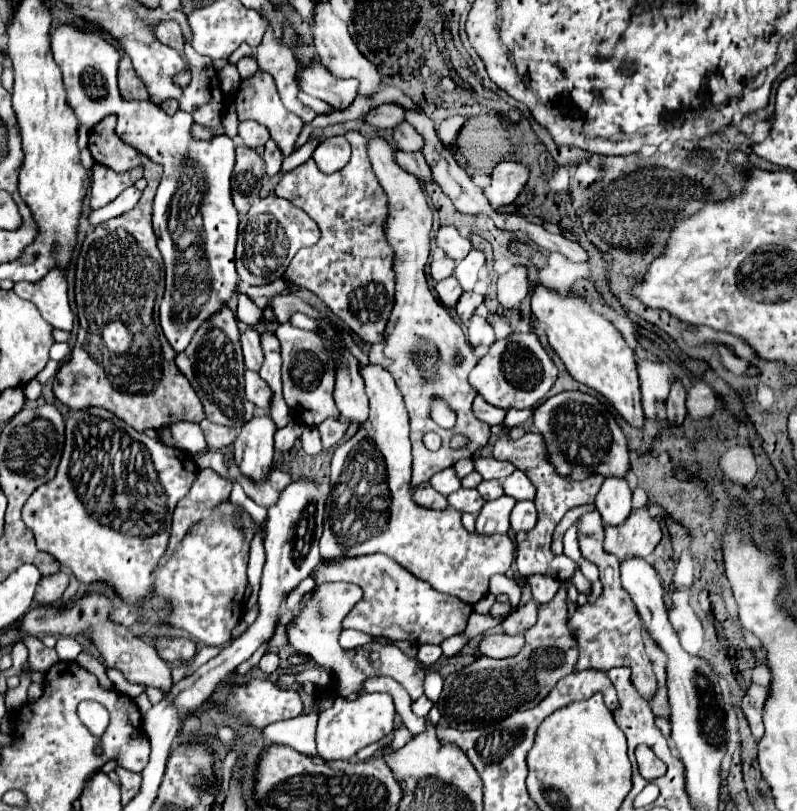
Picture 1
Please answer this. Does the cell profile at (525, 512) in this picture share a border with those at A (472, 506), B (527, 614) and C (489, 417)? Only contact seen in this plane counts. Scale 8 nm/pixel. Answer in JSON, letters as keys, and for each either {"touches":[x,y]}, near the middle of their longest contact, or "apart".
{"A":"apart","B":"apart","C":"apart"}

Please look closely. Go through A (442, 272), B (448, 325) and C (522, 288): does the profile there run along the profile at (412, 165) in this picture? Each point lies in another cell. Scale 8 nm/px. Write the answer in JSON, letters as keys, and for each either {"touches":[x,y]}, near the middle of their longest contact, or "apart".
{"A":"apart","B":{"touches":[405,169]},"C":"apart"}

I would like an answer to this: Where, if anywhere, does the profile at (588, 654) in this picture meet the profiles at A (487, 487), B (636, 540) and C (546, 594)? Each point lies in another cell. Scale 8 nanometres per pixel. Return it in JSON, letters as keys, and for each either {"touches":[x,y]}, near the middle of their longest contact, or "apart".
{"A":"apart","B":{"touches":[606,549]},"C":"apart"}

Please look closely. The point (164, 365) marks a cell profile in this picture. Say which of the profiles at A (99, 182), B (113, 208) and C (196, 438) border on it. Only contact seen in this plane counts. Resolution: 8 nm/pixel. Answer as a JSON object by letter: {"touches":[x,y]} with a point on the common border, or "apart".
{"A":{"touches":[124,171]},"B":{"touches":[121,214]},"C":{"touches":[182,420]}}

